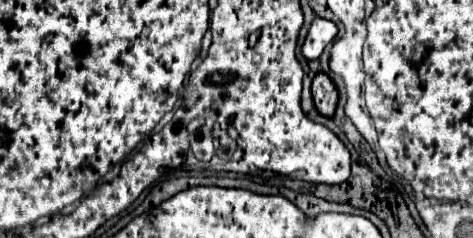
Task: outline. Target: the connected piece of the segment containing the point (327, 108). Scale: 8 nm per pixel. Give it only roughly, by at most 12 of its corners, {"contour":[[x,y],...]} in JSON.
{"contour":[[328,74],[312,80],[312,98],[322,116],[332,116],[338,90]]}

